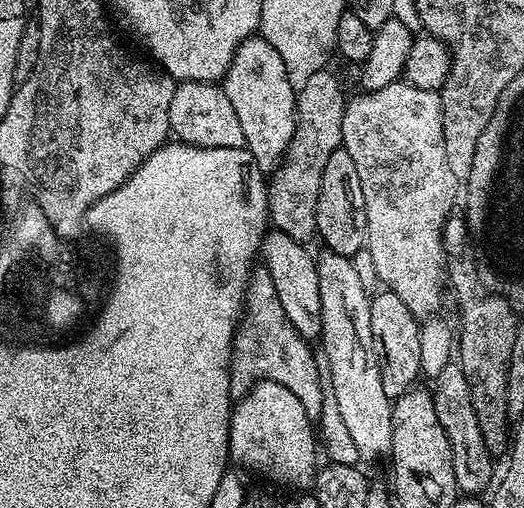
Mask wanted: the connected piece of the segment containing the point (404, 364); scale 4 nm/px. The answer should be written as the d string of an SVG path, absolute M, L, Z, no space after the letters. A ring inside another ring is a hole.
M379 290L370 297L372 312L372 336L375 343L376 357L380 364L380 374L385 394L394 402L401 394L405 394L416 385L421 376L421 334L420 321L397 298L397 294Z

